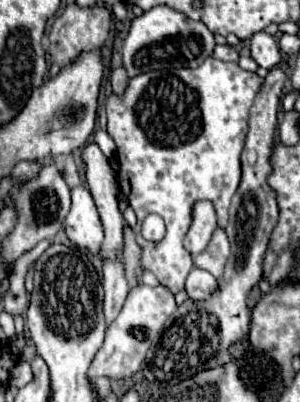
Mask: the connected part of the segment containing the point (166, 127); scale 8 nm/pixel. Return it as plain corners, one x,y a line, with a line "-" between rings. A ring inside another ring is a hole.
208,57
196,69
150,71
146,75
138,75
130,79
122,99
112,95
106,103
108,133
116,143
116,159
120,163
118,185
138,217
134,231
136,241
142,247
142,267
152,271
172,293
184,291
186,275
194,269
192,257
188,257
188,251
182,247
182,239
192,223
194,203
202,199
212,201
218,213
218,223
222,229
226,229
230,201
242,177
240,153
248,133
248,111
262,83
264,79
260,75
244,71
238,63
224,63
-
146,213
156,213
166,221
166,235
158,243
146,241
140,235
140,221
146,217

